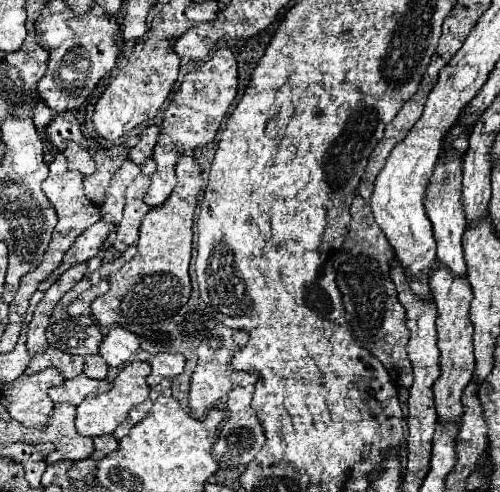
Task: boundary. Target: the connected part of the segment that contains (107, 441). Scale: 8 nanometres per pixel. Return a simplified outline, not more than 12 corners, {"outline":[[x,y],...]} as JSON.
{"outline":[[112,435],[96,437],[94,461],[118,449]]}

